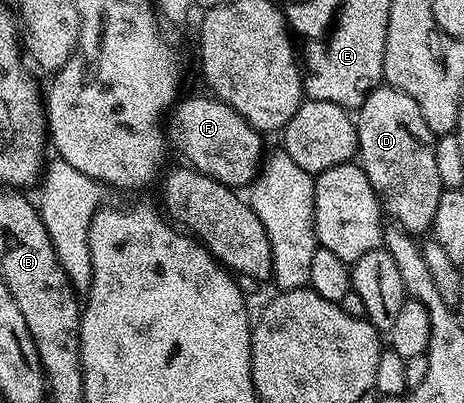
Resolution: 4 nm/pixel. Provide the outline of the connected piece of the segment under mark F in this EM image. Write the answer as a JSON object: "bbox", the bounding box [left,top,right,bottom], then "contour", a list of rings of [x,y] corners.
{"bbox":[166,96,266,188],"contour":[[[215,96],[177,101],[166,118],[166,134],[180,149],[183,160],[193,170],[199,170],[231,188],[247,187],[256,181],[266,149],[260,143],[258,131],[234,108]]]}

